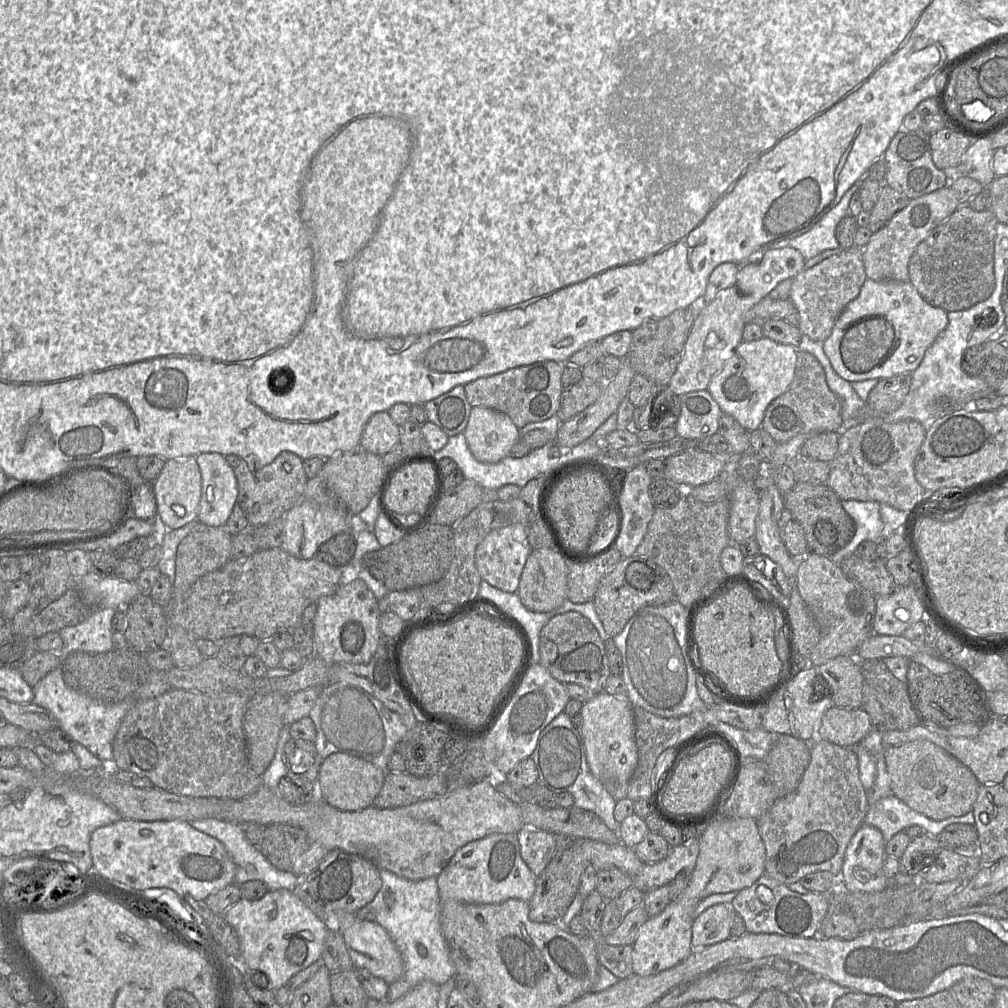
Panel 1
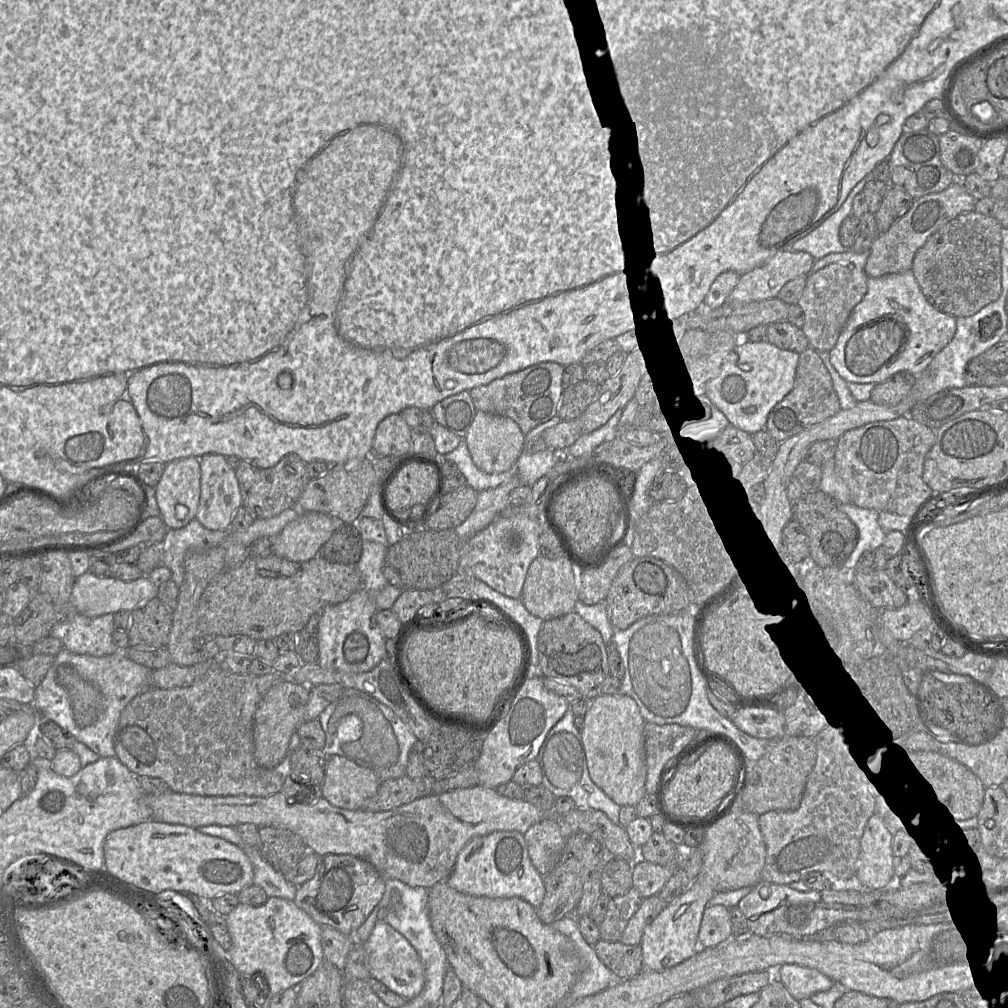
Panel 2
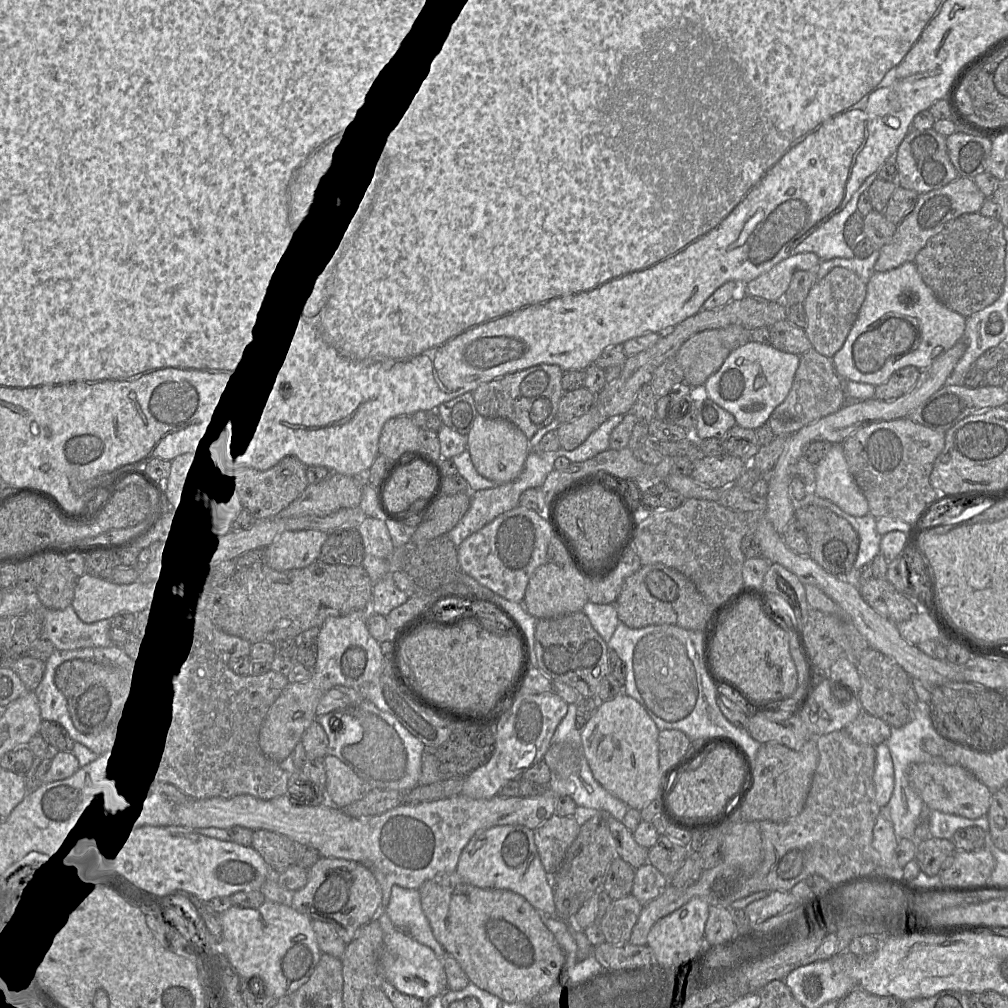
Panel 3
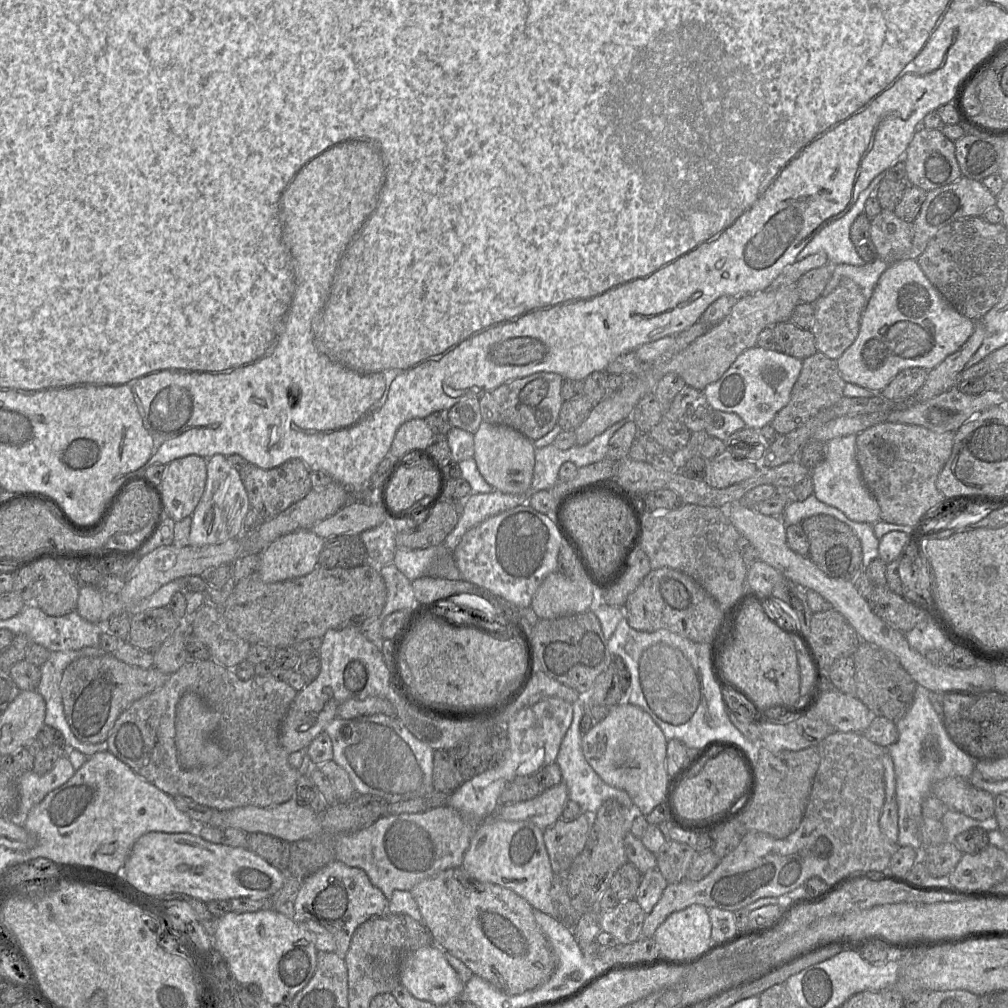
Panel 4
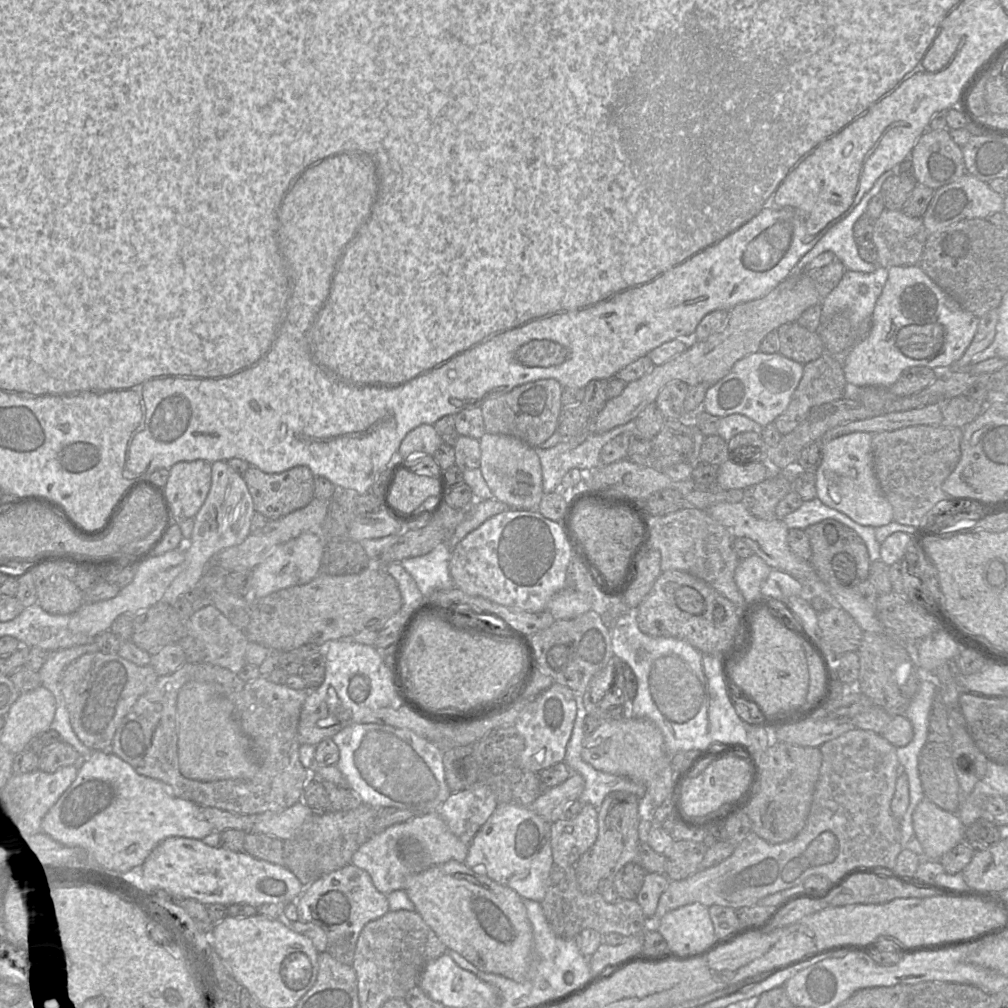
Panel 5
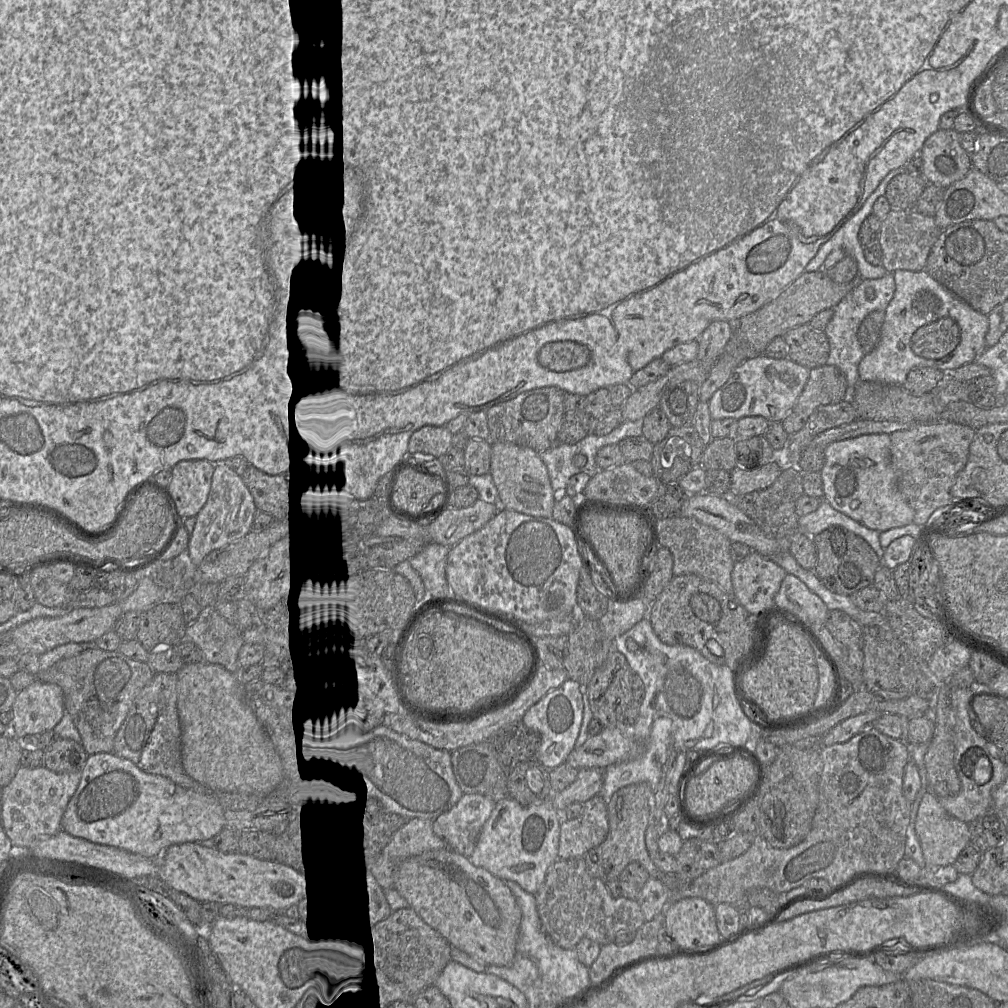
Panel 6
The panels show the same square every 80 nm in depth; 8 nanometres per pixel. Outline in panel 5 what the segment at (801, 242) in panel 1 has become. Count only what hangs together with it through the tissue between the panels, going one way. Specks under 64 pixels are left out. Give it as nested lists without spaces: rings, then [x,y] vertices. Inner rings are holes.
[[[891,170],[884,172],[874,183],[873,187],[863,196],[853,211],[840,222],[832,226],[799,261],[795,272],[806,271],[806,265],[816,256],[831,251],[847,270],[871,273],[878,266],[867,263],[858,253],[858,245],[854,240],[853,227],[856,221],[867,212],[870,200],[880,193],[884,181],[893,176]]]

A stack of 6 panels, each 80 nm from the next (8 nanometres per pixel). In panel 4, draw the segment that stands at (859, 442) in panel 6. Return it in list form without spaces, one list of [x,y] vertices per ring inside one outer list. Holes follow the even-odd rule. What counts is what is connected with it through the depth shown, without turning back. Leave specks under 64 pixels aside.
[[[848,435],[827,442],[826,458],[811,471],[814,494],[821,502],[839,509],[852,521],[874,524],[881,520],[881,511],[877,500],[863,481],[856,458],[856,439],[857,435]]]

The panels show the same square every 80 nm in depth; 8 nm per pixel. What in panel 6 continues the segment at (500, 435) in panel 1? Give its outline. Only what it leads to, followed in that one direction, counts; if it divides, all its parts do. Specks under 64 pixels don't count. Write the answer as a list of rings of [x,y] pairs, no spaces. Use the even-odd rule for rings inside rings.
[[[509,442],[491,444],[490,471],[499,495],[501,508],[534,517],[552,518],[555,492],[551,486],[547,467],[535,450]]]

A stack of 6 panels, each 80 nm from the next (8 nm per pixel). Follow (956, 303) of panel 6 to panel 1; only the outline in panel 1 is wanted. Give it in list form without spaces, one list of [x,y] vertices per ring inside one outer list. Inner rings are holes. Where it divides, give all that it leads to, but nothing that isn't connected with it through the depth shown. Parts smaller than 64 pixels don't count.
[[[867,278],[858,297],[847,305],[830,336],[823,342],[823,350],[834,371],[848,382],[912,374],[947,325],[948,312],[927,303],[910,281],[874,281]]]

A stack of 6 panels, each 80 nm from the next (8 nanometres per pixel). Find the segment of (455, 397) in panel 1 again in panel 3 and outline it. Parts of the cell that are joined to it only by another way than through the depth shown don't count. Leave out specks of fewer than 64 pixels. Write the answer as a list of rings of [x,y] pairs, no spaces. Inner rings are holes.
[[[471,392],[440,404],[436,410],[445,426],[465,436],[470,432],[478,415]]]

